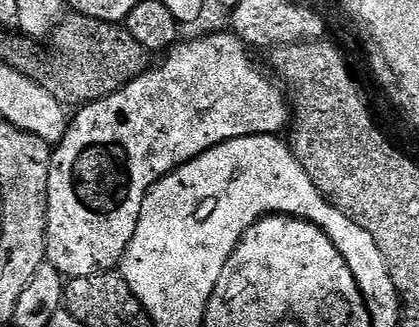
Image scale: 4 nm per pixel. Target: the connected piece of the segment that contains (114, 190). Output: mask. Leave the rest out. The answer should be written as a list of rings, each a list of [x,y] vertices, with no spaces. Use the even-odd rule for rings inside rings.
[[[229,30],[214,35],[206,35],[201,39],[187,39],[179,41],[170,48],[166,59],[162,64],[151,66],[140,77],[136,77],[128,85],[124,85],[116,93],[108,97],[98,99],[95,103],[88,103],[77,108],[73,112],[66,128],[66,135],[53,148],[50,156],[50,172],[48,173],[48,213],[46,214],[46,257],[67,280],[80,277],[92,277],[102,275],[106,271],[114,271],[119,266],[132,241],[132,233],[136,233],[136,225],[140,221],[140,209],[146,200],[146,194],[163,179],[170,175],[177,167],[182,167],[188,161],[200,157],[208,149],[212,149],[221,143],[227,143],[240,137],[252,137],[253,135],[277,135],[291,126],[292,107],[288,102],[285,90],[273,78],[269,79],[256,64],[250,60],[251,52],[245,43],[237,35]]]

